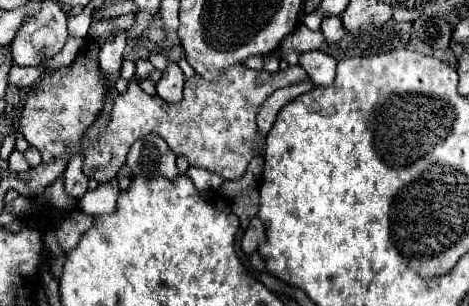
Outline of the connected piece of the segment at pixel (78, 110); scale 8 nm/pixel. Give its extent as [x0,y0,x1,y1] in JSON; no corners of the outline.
[19,40,107,162]

